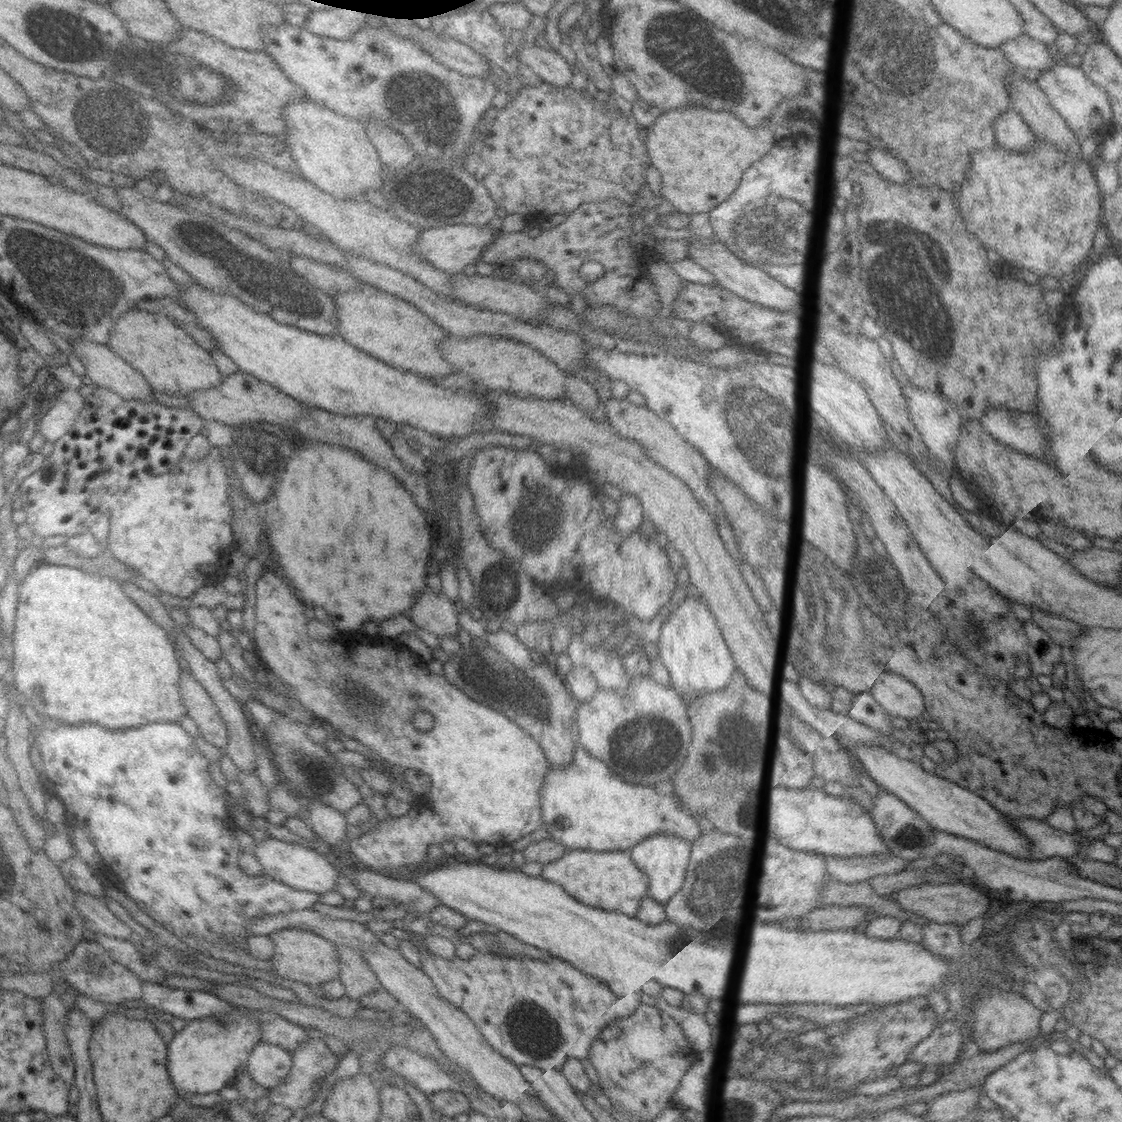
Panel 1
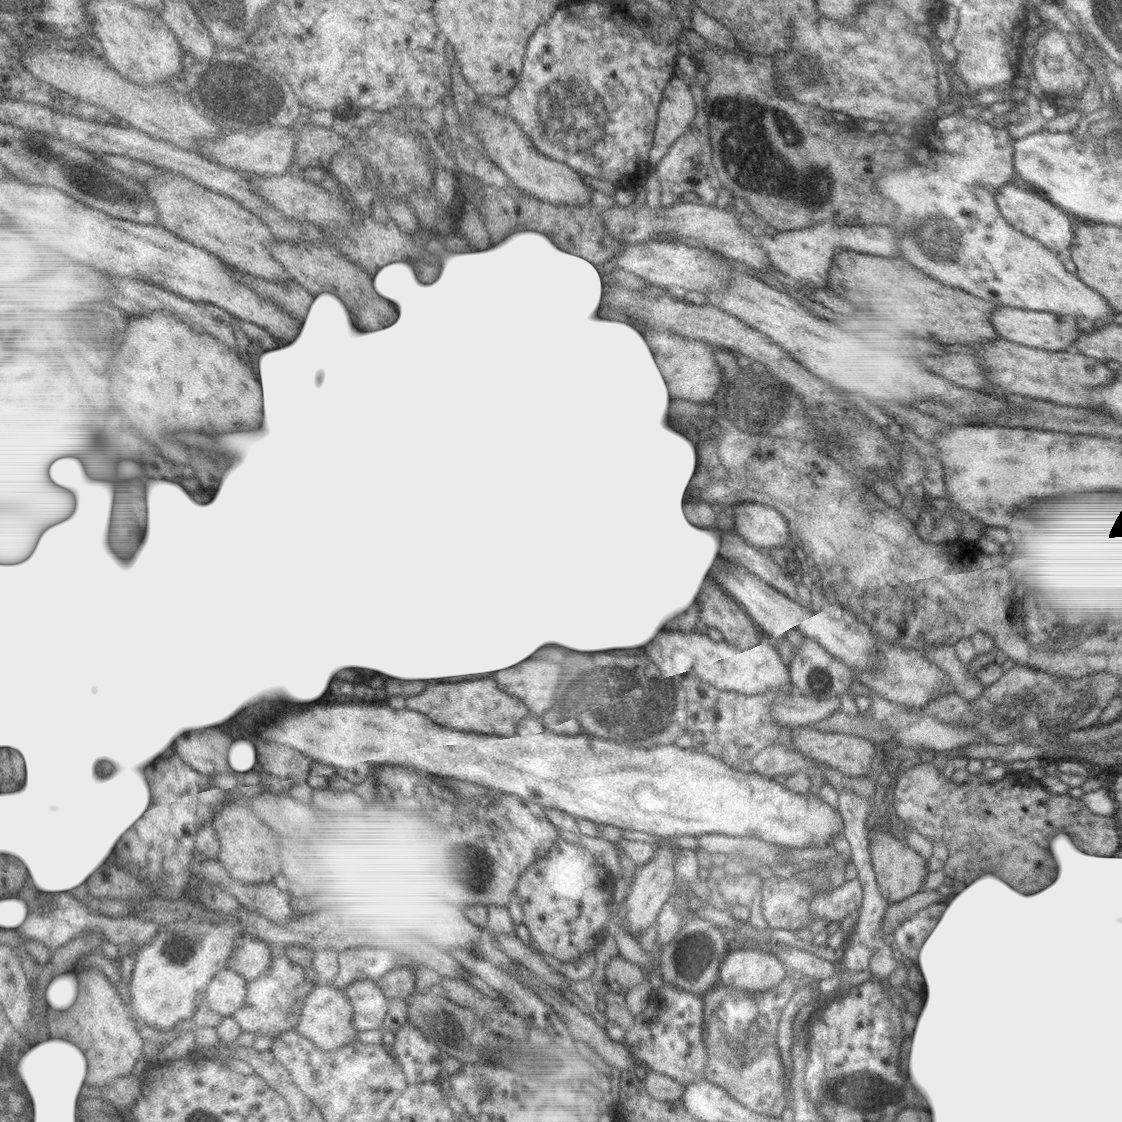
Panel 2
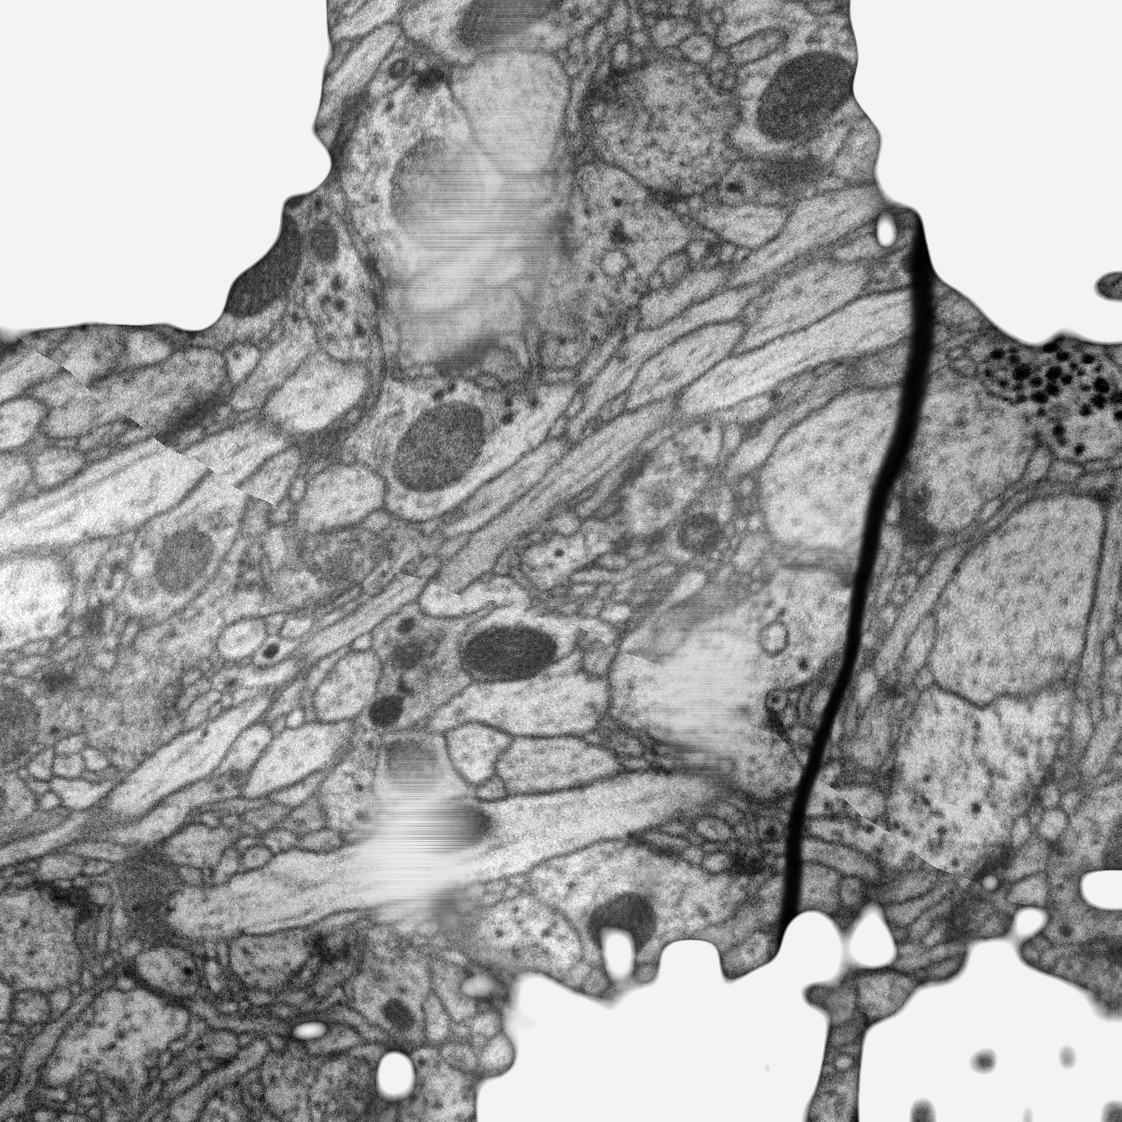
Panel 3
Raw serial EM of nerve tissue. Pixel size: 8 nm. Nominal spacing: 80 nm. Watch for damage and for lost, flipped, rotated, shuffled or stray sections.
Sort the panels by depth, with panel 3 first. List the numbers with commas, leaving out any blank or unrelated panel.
3, 1, 2

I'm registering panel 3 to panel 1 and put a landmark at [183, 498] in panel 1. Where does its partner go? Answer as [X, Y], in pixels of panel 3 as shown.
[965, 418]

